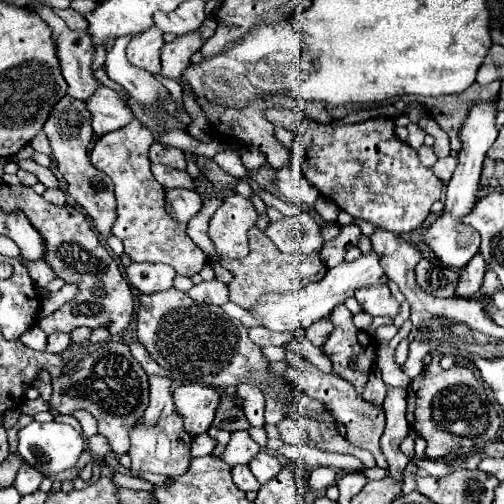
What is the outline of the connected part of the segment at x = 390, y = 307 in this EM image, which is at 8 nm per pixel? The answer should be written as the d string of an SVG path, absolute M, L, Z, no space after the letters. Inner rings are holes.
M375 284L369 288L361 288L355 292L361 308L371 316L387 316L395 318L399 314L399 302L393 298L387 284Z

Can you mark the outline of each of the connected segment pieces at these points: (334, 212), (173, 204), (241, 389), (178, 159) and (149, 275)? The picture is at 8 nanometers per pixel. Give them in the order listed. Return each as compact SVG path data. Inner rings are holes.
M319 196L317 202L315 203L315 210L318 214L326 221L333 222L336 221L341 209L331 200Z
M167 190L165 192L167 214L177 222L189 222L201 210L201 196L197 190Z
M241 382L237 386L237 392L245 400L243 412L245 412L247 420L251 422L251 426L263 426L265 424L265 420L263 420L265 398L261 394L261 388L257 384L251 384L251 382Z
M155 142L151 146L149 156L151 156L153 164L165 164L165 166L171 166L171 168L177 168L177 170L185 170L187 168L185 152L179 150L179 148L173 148L173 146L165 146L161 142Z
M131 264L125 270L131 286L139 288L143 294L155 294L173 288L173 280L177 276L177 272L165 264Z

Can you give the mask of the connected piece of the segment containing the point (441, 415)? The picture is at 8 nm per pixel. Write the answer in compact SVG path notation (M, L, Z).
M433 360L417 378L411 380L407 388L407 420L409 426L421 438L425 438L425 456L431 460L445 458L455 452L483 448L497 436L501 428L497 410L487 400L483 380L465 366L455 364L453 368L443 370L439 362Z

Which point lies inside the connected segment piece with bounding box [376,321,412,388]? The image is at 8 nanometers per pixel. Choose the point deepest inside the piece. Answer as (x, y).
(385, 361)

